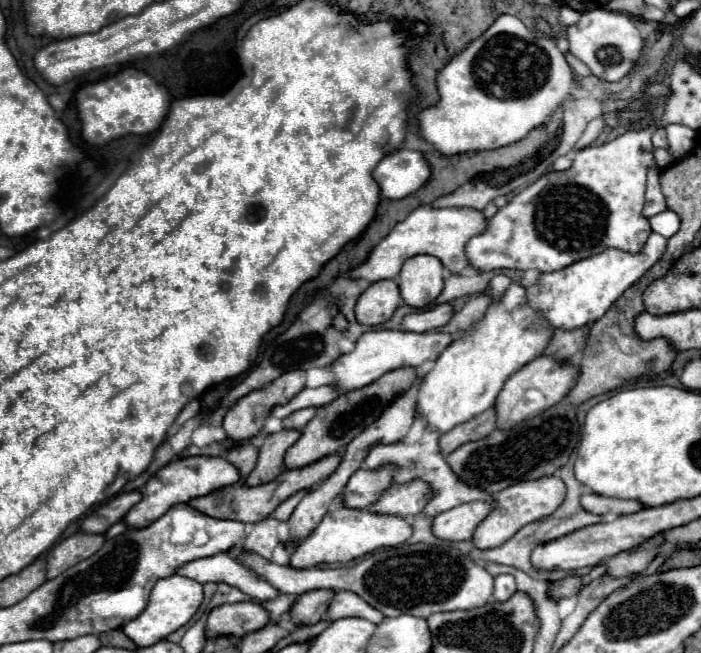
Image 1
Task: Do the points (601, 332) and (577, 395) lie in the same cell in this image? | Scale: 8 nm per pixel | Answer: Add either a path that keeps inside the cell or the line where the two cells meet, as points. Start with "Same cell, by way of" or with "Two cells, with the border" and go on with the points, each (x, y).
Same cell, by way of (596, 364)

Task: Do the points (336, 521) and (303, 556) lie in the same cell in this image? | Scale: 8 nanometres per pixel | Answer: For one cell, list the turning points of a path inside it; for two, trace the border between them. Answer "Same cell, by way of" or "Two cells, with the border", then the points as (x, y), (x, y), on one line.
Same cell, by way of (327, 547)

